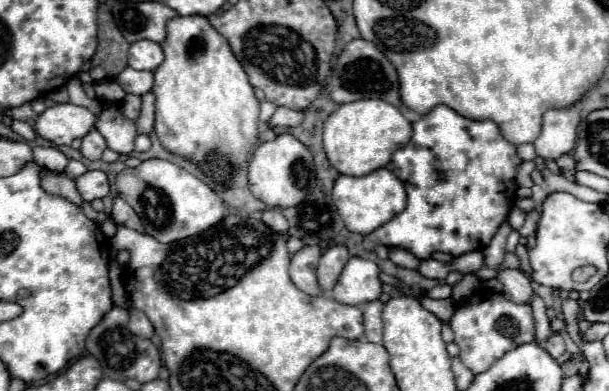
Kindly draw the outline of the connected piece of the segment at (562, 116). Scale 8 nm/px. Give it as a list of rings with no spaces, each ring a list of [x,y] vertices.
[[[578,105],[546,111],[542,133],[534,141],[536,155],[542,159],[558,159],[564,153],[570,153],[576,145],[578,123],[580,123]]]

